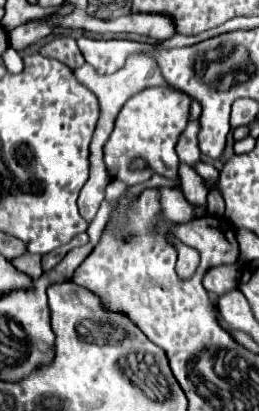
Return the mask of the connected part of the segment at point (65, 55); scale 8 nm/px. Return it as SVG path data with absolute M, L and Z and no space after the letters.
M61 36L61 38L55 38L51 42L47 42L41 50L39 50L43 56L49 56L49 58L55 58L55 60L63 60L65 66L69 66L71 70L73 68L79 68L85 60L77 48L77 42L69 36Z

